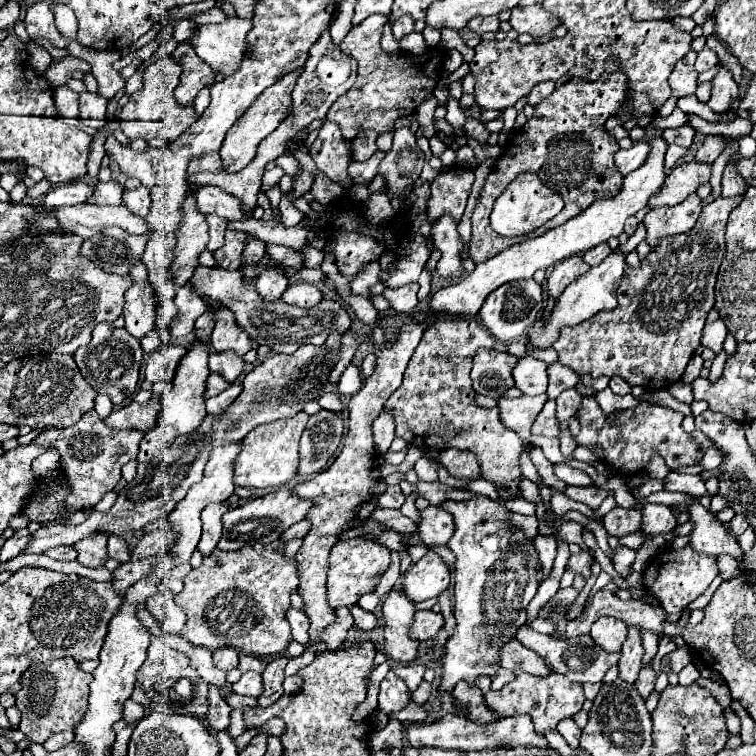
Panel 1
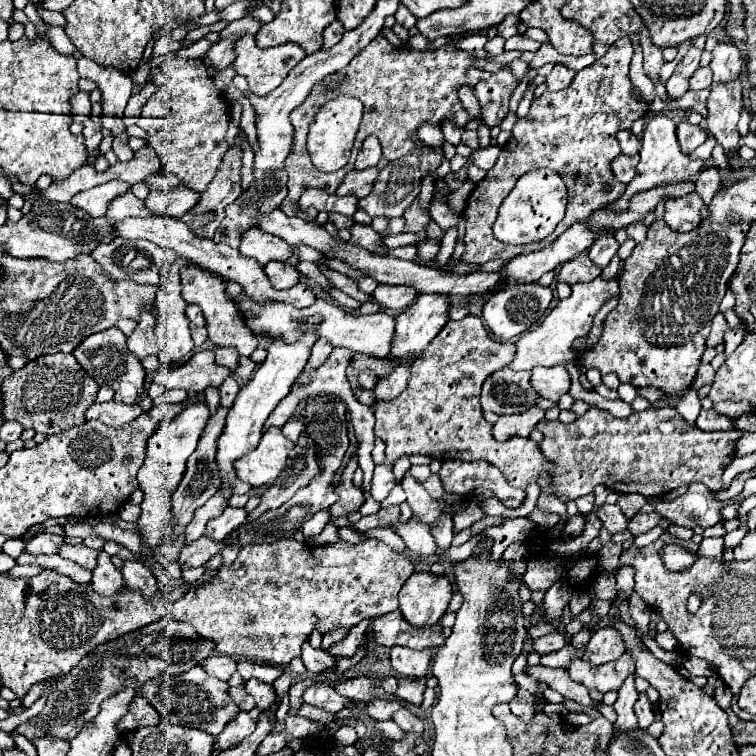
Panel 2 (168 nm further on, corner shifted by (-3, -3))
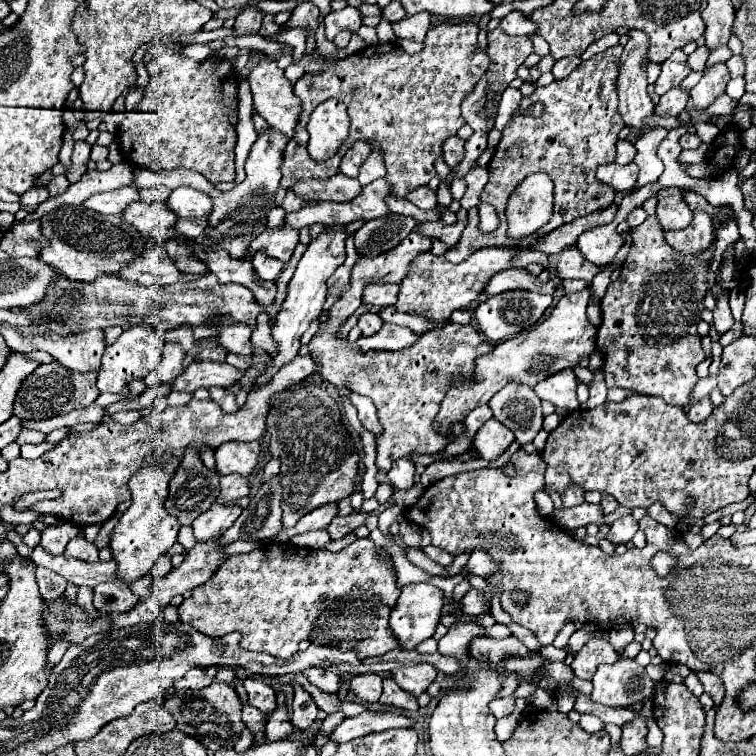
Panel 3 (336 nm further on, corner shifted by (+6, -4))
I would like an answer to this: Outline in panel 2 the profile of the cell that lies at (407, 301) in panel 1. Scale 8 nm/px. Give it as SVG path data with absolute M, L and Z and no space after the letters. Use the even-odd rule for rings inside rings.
M379 284L373 292L373 298L383 304L389 312L403 312L417 296L417 290L411 288L411 286L385 286L385 284Z

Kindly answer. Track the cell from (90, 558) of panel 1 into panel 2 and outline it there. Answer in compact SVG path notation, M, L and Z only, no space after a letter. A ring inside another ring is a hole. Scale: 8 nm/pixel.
M101 552L99 554L99 564L93 570L93 590L97 590L97 594L105 594L105 596L113 596L115 592L123 592L127 590L125 580L121 578L121 572L111 564L109 554Z

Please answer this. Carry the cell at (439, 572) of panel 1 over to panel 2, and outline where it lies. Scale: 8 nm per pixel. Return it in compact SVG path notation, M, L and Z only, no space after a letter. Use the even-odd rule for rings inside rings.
M411 574L409 582L401 588L399 610L411 626L429 628L447 612L451 596L453 586L445 576Z

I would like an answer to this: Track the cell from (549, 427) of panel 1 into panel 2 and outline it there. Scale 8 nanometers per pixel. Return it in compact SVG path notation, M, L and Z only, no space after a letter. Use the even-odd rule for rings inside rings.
M591 408L573 424L541 420L537 430L545 436L541 452L551 462L551 478L561 502L591 494L597 484L619 494L641 494L645 498L663 496L685 484L701 482L711 492L721 492L721 474L731 464L735 442L741 434L703 434L687 424L673 408L647 408L629 418L615 418L611 412Z

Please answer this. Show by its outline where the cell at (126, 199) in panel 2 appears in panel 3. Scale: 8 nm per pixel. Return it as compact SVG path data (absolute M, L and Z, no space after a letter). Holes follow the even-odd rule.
M134 201L124 209L122 219L128 225L136 227L140 233L148 235L148 231L152 231L154 227L172 227L178 217L162 201Z

